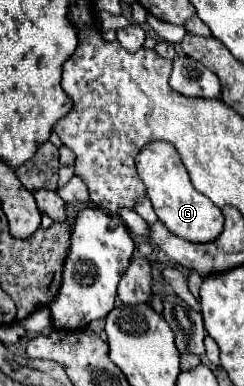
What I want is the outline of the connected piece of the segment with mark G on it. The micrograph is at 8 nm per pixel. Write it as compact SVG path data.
M152 141L142 147L142 151L136 155L136 169L146 185L146 193L154 205L154 211L158 219L178 237L188 239L192 243L204 243L214 241L222 233L224 215L222 211L202 193L194 189L190 183L190 177L186 173L186 167L180 161L180 155L176 147L168 141Z

